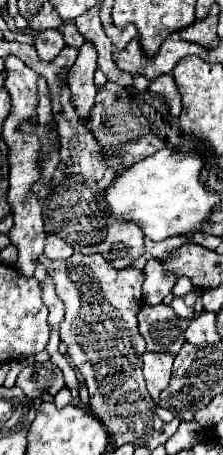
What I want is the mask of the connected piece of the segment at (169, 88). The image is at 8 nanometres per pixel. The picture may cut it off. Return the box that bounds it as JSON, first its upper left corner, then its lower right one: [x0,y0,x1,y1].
[149,74,181,118]

